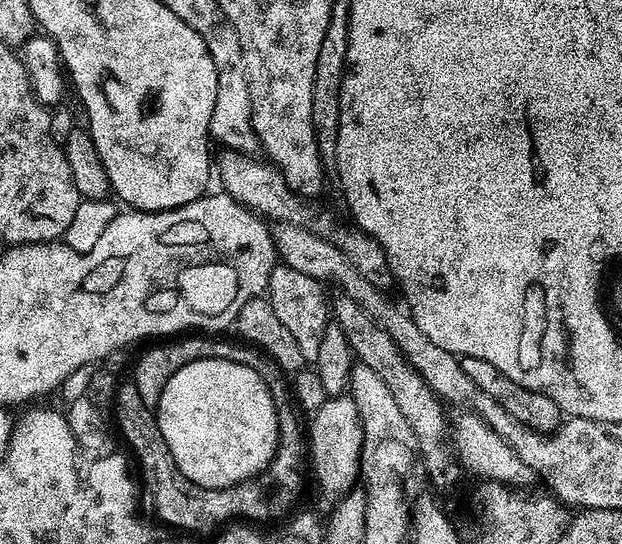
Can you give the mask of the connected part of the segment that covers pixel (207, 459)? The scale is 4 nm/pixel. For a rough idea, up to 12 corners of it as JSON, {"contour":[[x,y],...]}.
{"contour":[[185,363],[157,420],[181,475],[258,478],[279,449],[265,379]]}

